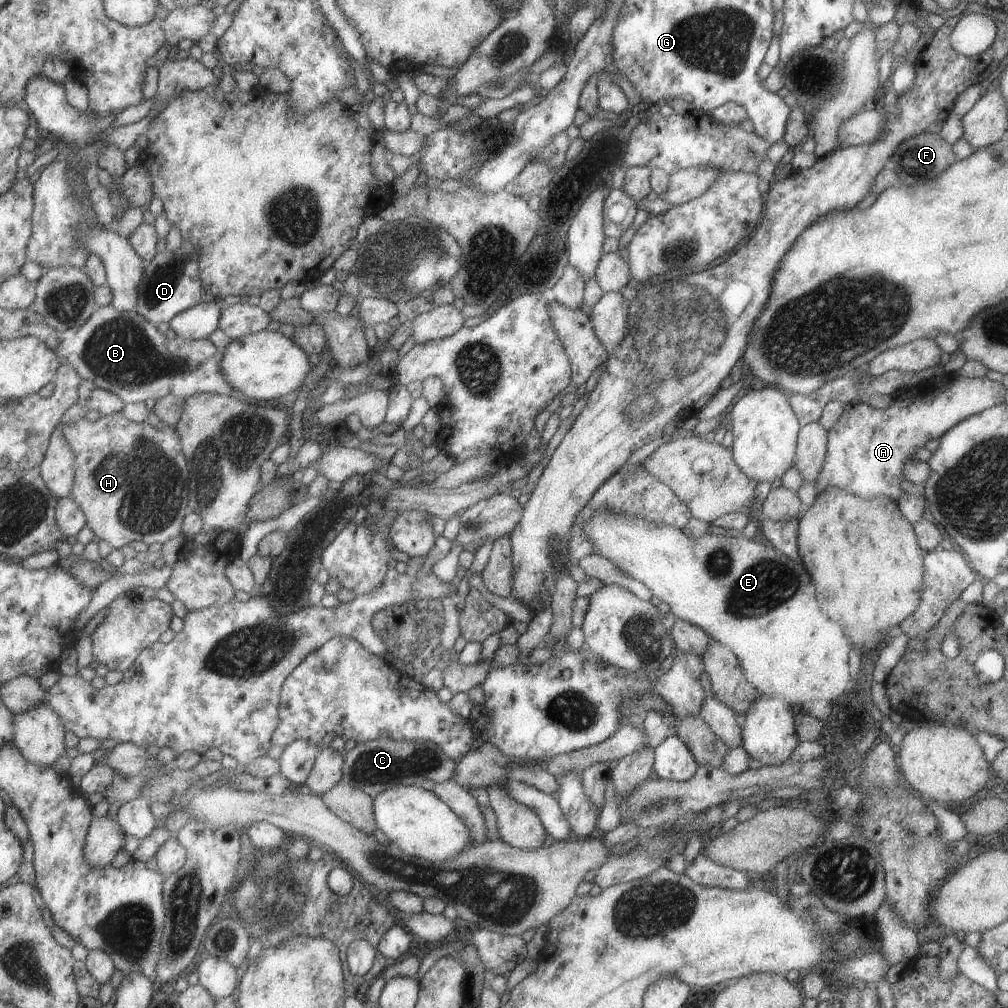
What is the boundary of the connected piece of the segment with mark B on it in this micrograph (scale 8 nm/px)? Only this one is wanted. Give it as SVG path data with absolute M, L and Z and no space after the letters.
M112 304L99 307L99 310L83 324L61 332L60 345L55 352L59 355L63 365L76 370L83 380L93 381L100 389L113 391L126 403L145 402L153 398L158 402L163 397L183 400L192 394L213 393L229 396L231 388L219 370L222 353L213 346L209 339L184 339L175 336L169 340L165 333L157 330L157 325L147 320L137 310L121 312Z

